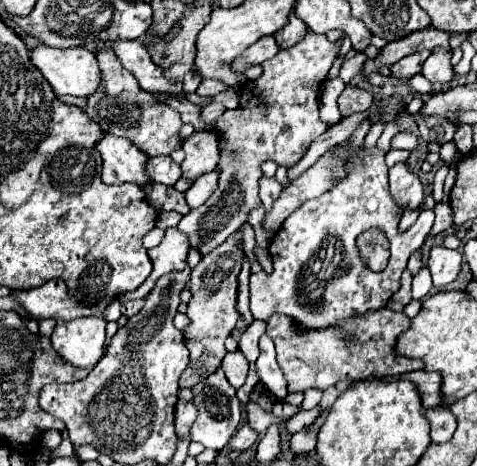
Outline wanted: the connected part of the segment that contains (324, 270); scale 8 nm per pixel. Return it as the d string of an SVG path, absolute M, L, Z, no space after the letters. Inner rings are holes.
M363 121L351 137L341 143L337 149L349 149L351 157L347 163L347 175L339 179L337 185L333 185L327 193L323 193L319 199L311 199L303 203L297 211L293 211L281 225L281 229L273 235L269 243L269 253L273 257L273 271L267 275L265 271L261 273L251 273L249 277L249 287L251 287L251 313L253 319L263 319L267 321L273 313L287 315L295 319L295 325L301 331L313 331L313 329L323 329L323 327L333 327L337 321L351 319L351 317L361 317L367 311L379 311L387 307L389 299L399 291L401 287L401 273L407 269L407 259L409 255L423 245L425 237L429 235L433 225L433 210L421 209L421 215L409 231L399 231L398 224L401 218L399 207L391 197L388 183L388 167L385 165L385 151L379 147L365 149L363 141L365 135L371 129L371 121ZM371 227L381 227L389 239L390 259L389 265L381 273L373 273L365 261L358 255L355 239L359 233L371 229ZM337 255L337 265L331 269L331 261Z

